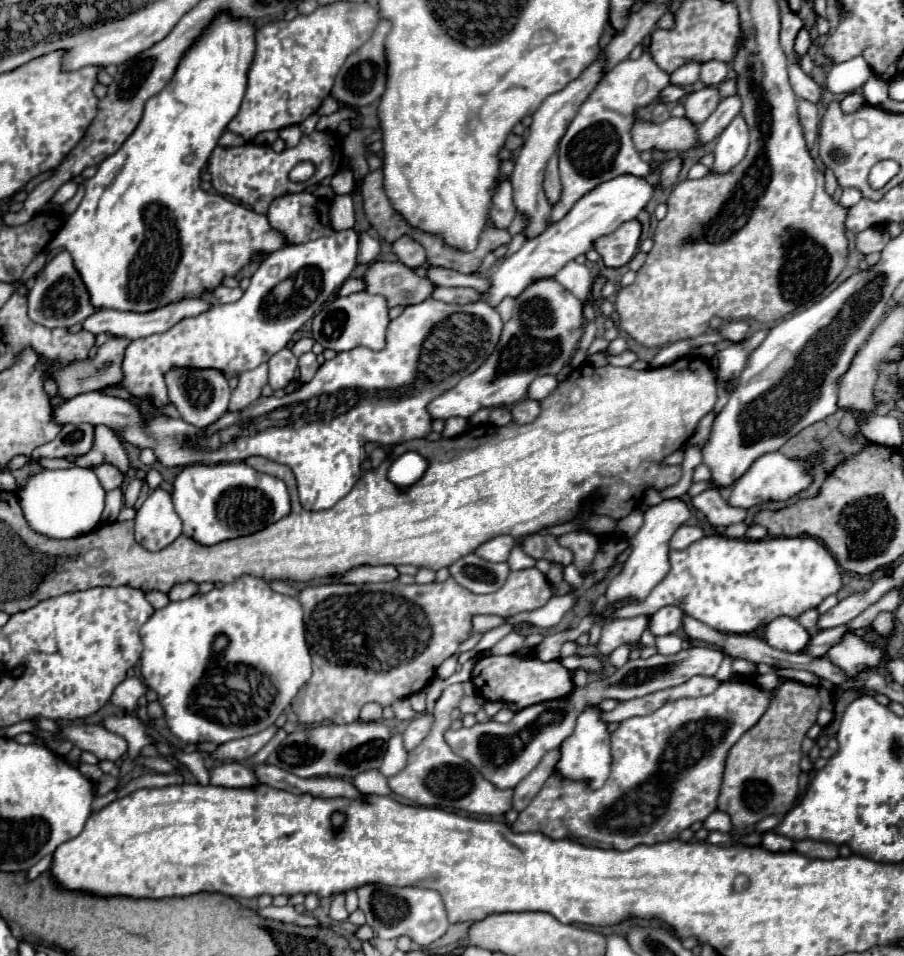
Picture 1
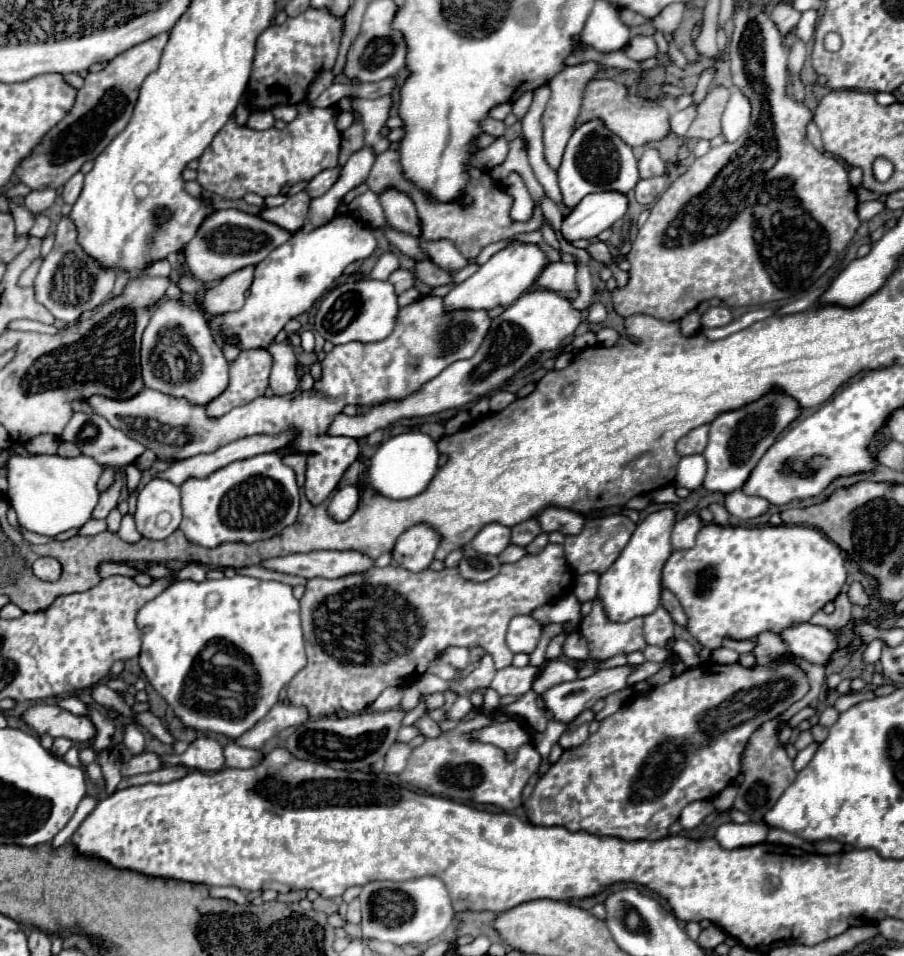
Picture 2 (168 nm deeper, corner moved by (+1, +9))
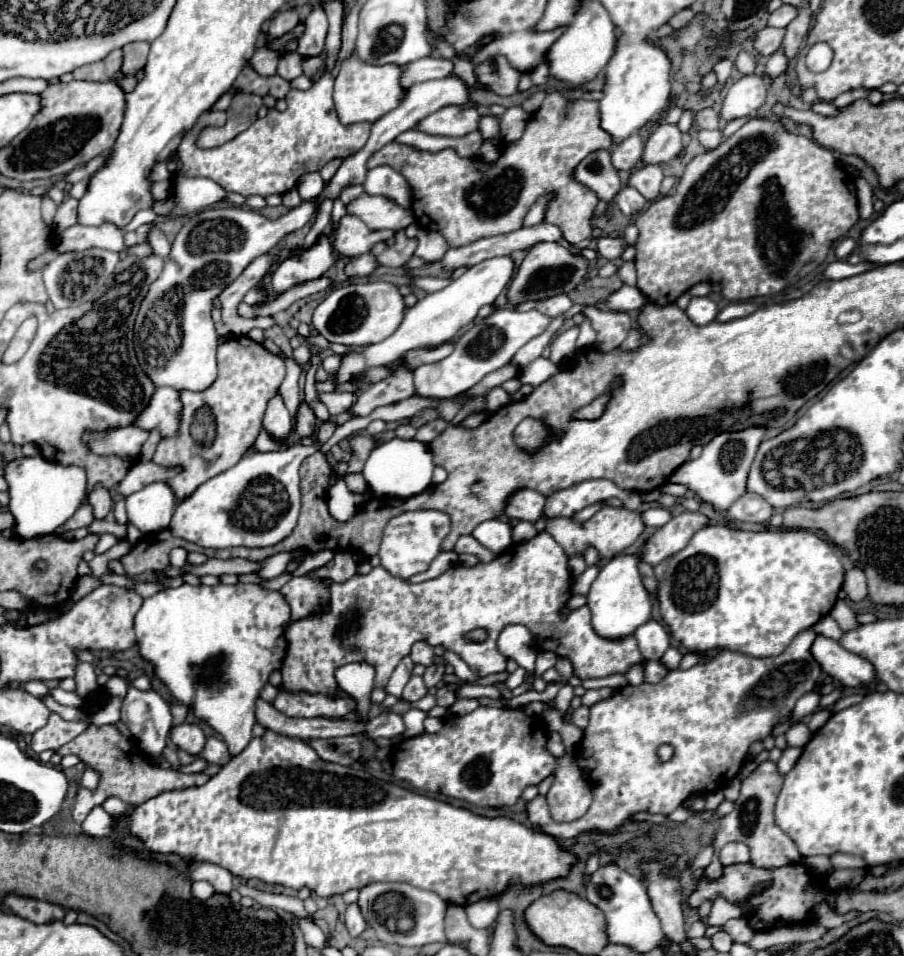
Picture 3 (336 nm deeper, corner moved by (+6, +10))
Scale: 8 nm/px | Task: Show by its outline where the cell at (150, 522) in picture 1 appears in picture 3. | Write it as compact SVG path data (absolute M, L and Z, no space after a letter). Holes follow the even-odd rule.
M152 482L126 498L128 522L144 536L168 528L174 514L176 496L164 482Z

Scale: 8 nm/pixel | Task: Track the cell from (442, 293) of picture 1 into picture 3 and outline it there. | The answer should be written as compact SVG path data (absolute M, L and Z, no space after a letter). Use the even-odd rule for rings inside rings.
M398 230L394 246L388 246L386 242L378 242L378 246L374 246L374 250L370 250L370 252L376 256L376 260L382 266L402 268L412 258L416 246L418 246L416 238L408 238L404 234L404 230Z

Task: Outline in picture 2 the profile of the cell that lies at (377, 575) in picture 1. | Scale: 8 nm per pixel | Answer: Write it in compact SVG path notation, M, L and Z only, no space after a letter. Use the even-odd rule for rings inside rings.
M311 551L267 559L261 565L279 573L301 575L305 579L337 579L351 573L369 571L375 565L375 561L359 551Z

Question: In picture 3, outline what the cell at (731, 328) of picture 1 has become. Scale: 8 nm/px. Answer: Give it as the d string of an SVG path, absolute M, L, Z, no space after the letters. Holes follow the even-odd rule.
M706 296L692 298L686 308L686 314L694 324L710 324L718 314L718 306Z

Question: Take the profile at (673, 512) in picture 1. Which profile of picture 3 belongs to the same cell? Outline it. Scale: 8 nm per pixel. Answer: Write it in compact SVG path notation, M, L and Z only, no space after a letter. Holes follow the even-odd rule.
M618 556L612 558L598 574L598 578L592 582L592 588L588 592L588 608L592 612L592 628L598 636L606 640L622 640L642 624L650 620L652 602L650 594L646 592L642 584L642 576L638 572L638 560L640 556Z

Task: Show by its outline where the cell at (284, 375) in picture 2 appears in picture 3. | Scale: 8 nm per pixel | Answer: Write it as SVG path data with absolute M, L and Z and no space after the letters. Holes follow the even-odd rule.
M276 394L268 402L268 408L266 408L266 414L264 414L264 430L278 442L284 442L290 436L292 420L290 420L290 414L288 414L280 394Z

